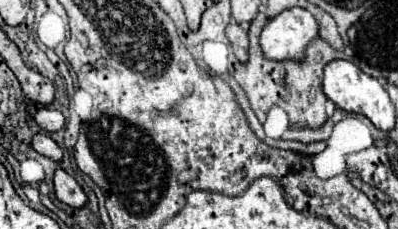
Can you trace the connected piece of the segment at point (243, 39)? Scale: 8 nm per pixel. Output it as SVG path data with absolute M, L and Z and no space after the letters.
M231 23L227 27L227 37L233 45L233 51L235 51L235 57L241 61L241 63L247 63L247 51L249 51L249 37L247 37L247 31L237 25L237 23Z

